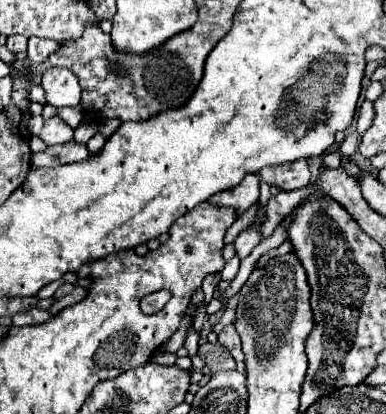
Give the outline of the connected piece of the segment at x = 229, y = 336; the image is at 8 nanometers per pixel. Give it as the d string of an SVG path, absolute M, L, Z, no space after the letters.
M227 325L219 335L217 335L217 341L223 345L223 347L229 347L233 359L237 361L237 371L245 373L245 361L243 361L243 351L241 351L241 341L239 341L239 335L235 331L235 325Z

